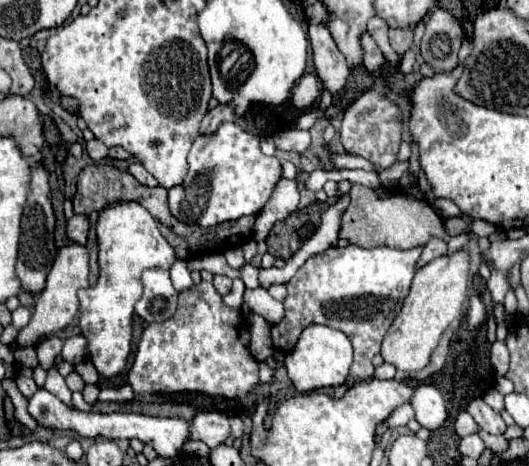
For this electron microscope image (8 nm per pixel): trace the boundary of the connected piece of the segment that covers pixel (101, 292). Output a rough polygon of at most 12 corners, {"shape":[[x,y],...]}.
{"shape":[[151,213],[97,217],[99,279],[79,291],[87,359],[127,369],[141,273],[177,261]]}

